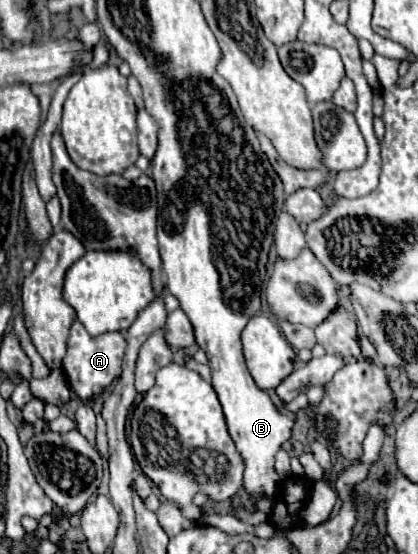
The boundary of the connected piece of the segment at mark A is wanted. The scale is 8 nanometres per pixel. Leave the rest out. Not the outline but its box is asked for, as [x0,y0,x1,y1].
[61,320,127,400]

